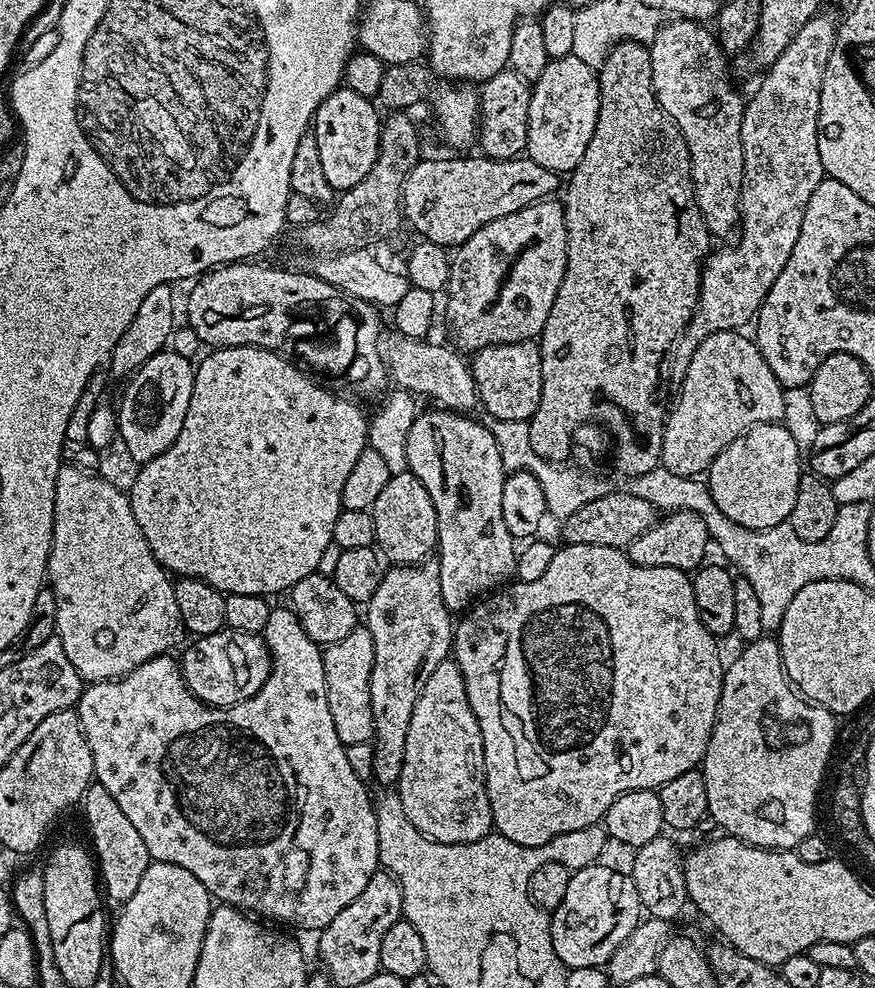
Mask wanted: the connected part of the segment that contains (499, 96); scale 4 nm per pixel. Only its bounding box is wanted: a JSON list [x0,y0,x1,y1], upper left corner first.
[479,70,532,160]

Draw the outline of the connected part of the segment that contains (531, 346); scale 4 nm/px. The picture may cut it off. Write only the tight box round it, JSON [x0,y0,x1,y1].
[470,340,542,420]

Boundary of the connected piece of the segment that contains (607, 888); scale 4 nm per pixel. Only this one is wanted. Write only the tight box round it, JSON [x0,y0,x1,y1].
[551,864,642,968]

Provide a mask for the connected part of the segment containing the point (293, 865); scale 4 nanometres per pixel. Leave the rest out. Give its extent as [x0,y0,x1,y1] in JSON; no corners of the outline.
[74,606,380,930]

